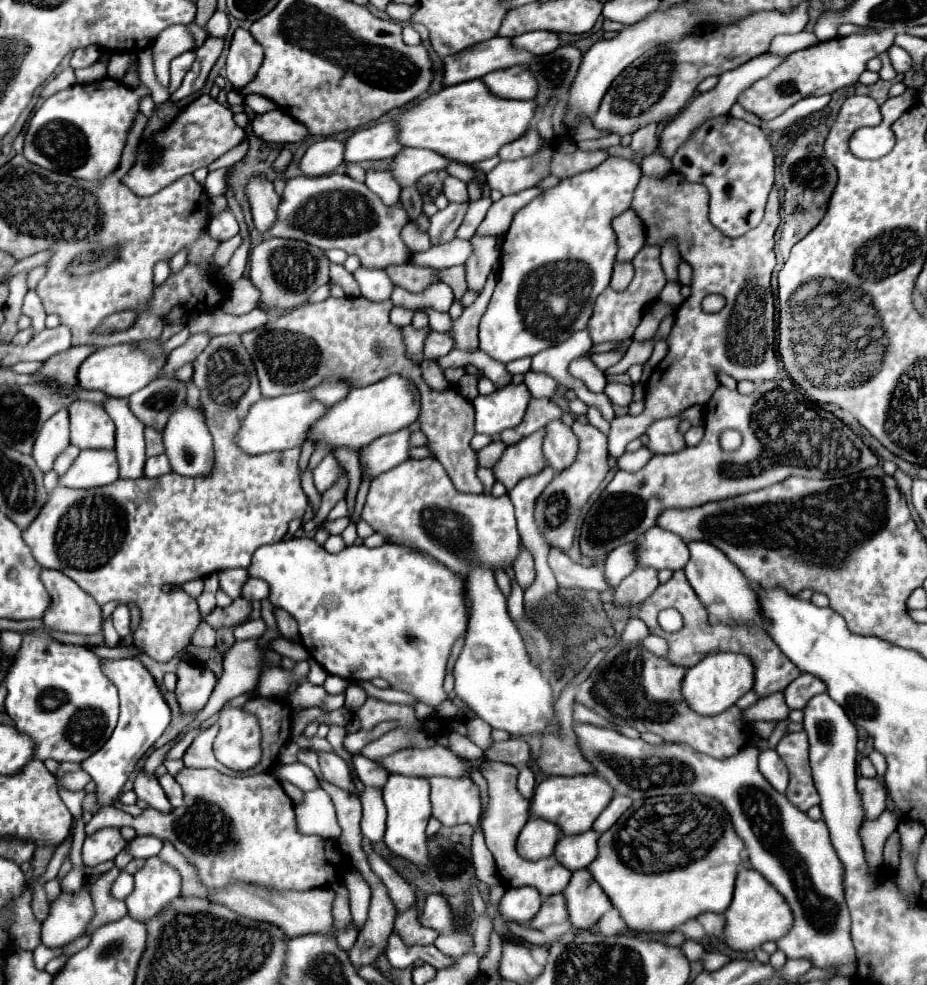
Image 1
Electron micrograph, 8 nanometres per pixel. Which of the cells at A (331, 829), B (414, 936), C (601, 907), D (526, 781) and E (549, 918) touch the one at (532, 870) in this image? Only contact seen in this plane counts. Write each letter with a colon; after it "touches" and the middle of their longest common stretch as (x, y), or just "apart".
A: apart
B: apart
C: touches (567, 883)
D: touches (517, 787)
E: touches (552, 894)

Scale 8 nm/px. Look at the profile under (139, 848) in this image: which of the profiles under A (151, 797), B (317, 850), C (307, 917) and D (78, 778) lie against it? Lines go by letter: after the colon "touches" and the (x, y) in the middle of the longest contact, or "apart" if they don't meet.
A: apart
B: touches (151, 836)
C: touches (161, 848)
D: apart

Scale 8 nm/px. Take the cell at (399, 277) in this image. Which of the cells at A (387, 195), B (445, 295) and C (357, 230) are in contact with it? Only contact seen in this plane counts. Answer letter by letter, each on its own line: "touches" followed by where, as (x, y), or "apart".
A: apart
B: touches (423, 289)
C: touches (394, 264)

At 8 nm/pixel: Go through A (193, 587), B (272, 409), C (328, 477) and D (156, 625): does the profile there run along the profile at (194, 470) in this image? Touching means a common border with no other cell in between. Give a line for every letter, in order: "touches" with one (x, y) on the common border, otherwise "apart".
A: apart
B: apart
C: apart
D: touches (212, 447)

